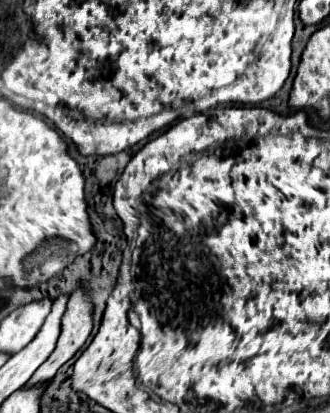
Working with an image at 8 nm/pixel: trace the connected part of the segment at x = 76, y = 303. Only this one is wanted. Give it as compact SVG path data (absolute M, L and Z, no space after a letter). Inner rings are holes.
M74 291L66 309L66 315L62 317L62 333L58 339L58 345L54 349L54 353L48 357L48 361L44 361L36 373L32 375L32 379L28 381L28 385L40 383L40 381L48 381L56 375L56 371L70 361L76 351L86 343L86 339L92 333L92 295L88 295L88 291Z

